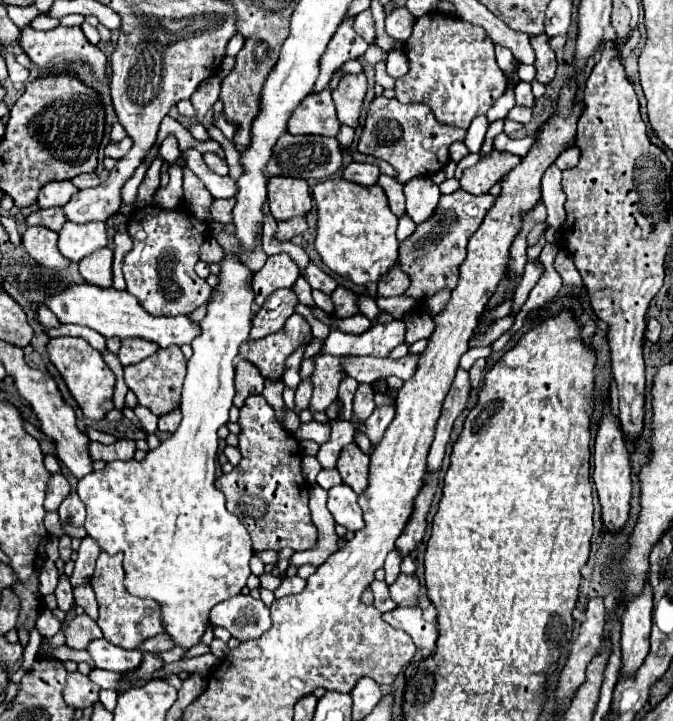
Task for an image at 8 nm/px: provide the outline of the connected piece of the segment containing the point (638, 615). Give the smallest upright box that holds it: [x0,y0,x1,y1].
[621,582,653,676]

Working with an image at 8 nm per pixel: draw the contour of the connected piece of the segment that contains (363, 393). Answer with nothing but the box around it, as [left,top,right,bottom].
[353,384,375,420]

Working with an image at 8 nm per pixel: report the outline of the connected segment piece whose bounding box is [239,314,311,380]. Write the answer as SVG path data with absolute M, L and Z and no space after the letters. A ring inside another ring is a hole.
M293 314L293 318L289 318L279 332L273 332L261 340L245 342L239 356L253 362L265 378L281 380L287 356L291 356L307 336L311 336L309 324L299 314Z

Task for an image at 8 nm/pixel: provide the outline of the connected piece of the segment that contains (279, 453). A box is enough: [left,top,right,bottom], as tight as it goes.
[215,396,317,550]

